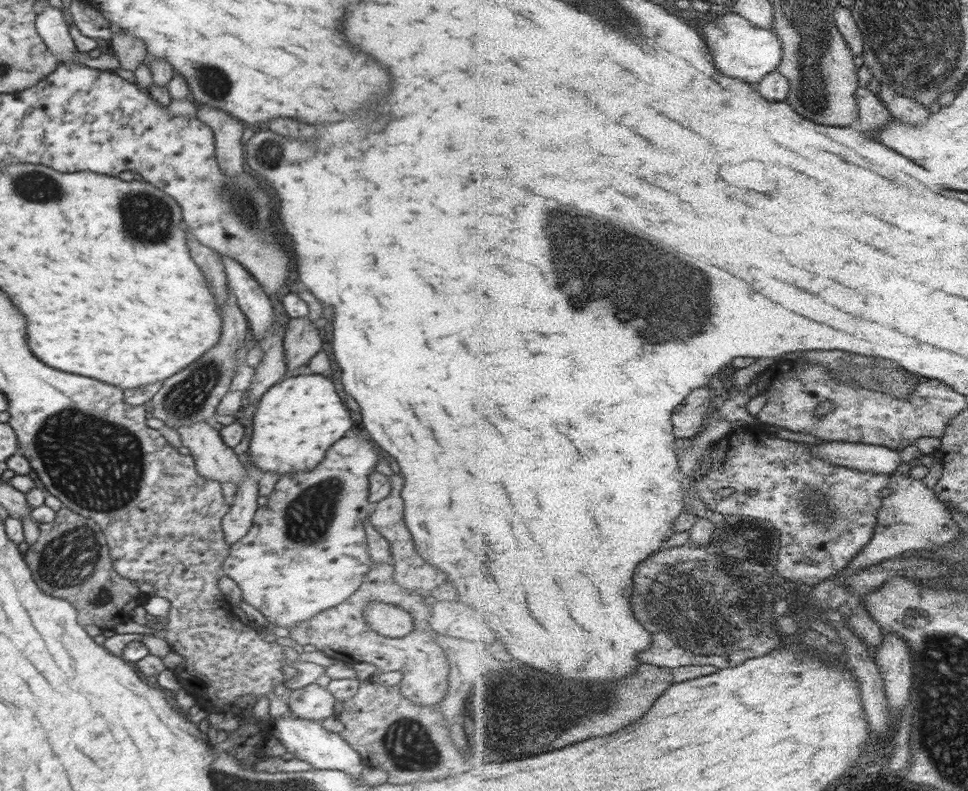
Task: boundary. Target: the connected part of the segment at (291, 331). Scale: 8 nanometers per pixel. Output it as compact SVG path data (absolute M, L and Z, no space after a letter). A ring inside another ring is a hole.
M308 318L289 319L283 338L285 365L288 372L307 365L310 358L320 352L322 339L319 330Z

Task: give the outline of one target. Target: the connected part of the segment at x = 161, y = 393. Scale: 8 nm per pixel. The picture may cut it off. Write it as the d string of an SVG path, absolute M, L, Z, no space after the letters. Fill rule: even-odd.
M227 288L227 291L229 292L228 299L226 299L226 303L222 305L221 310L223 325L219 341L212 348L209 348L200 360L192 361L188 365L188 368L184 368L184 370L180 370L178 374L174 374L174 376L172 376L172 382L170 382L170 378L168 378L166 382L162 382L160 390L154 394L148 404L148 415L162 420L162 422L165 422L166 427L175 428L177 430L177 428L183 424L211 421L215 418L217 406L222 400L222 397L228 393L228 388L230 384L232 384L232 378L234 378L237 368L237 350L243 346L245 336L250 332L250 329L248 328L248 320L245 314L240 311L238 301L236 301L236 298L231 293L231 289Z

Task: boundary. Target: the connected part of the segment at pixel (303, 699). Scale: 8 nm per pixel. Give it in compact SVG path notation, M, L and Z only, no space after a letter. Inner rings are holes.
M317 683L292 690L288 704L293 717L323 721L335 715L336 699L334 695L330 694L326 687Z

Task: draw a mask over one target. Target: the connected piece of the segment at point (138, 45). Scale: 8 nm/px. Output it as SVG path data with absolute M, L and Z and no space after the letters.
M118 29L111 40L112 50L120 68L135 71L141 64L147 62L146 47L139 38Z

